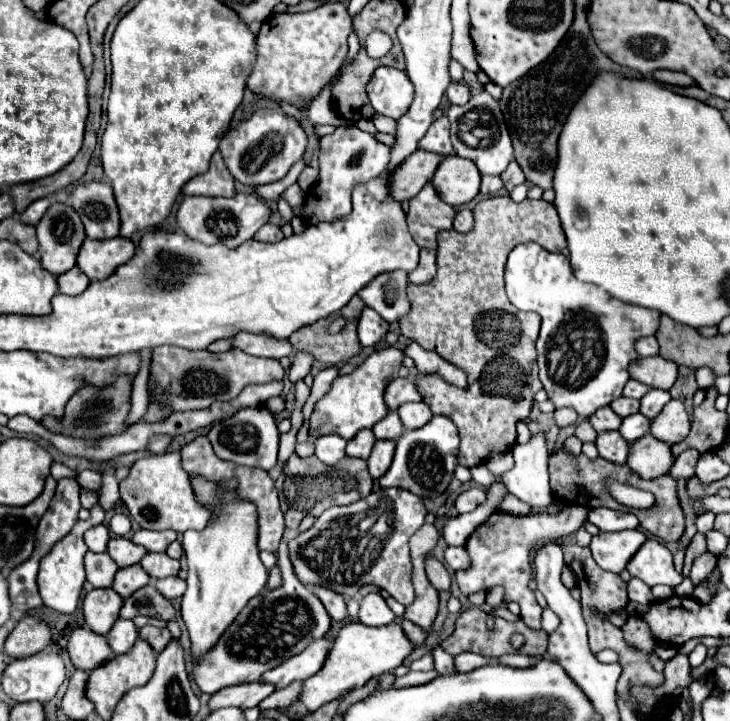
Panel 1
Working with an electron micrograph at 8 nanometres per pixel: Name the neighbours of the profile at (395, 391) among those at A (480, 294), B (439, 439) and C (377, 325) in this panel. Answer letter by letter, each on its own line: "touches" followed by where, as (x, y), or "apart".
A: touches (418, 391)
B: apart
C: apart

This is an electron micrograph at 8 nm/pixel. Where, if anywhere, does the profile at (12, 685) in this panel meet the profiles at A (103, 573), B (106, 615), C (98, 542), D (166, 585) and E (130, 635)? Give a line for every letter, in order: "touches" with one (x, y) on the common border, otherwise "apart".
A: apart
B: apart
C: apart
D: apart
E: apart

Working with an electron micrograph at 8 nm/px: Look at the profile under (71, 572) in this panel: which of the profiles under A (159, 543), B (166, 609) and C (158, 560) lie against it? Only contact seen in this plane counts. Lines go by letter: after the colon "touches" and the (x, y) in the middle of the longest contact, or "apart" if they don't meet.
A: apart
B: apart
C: apart

